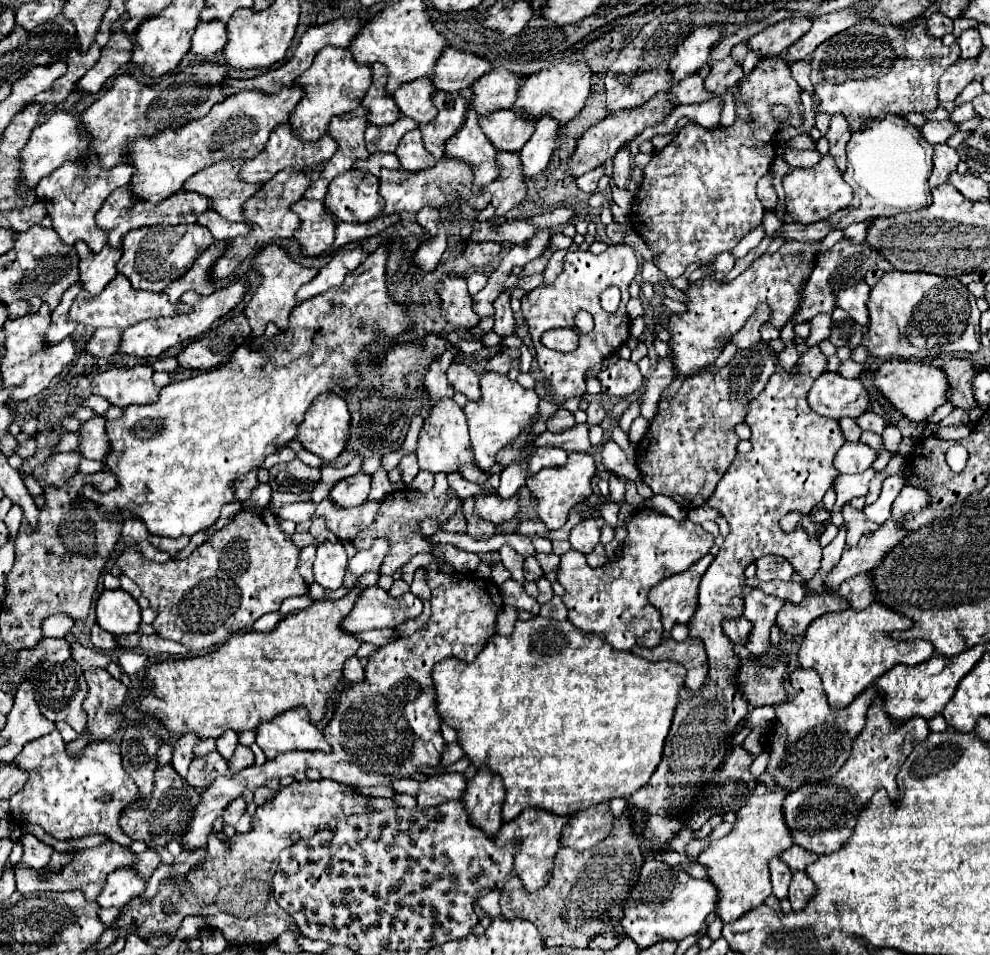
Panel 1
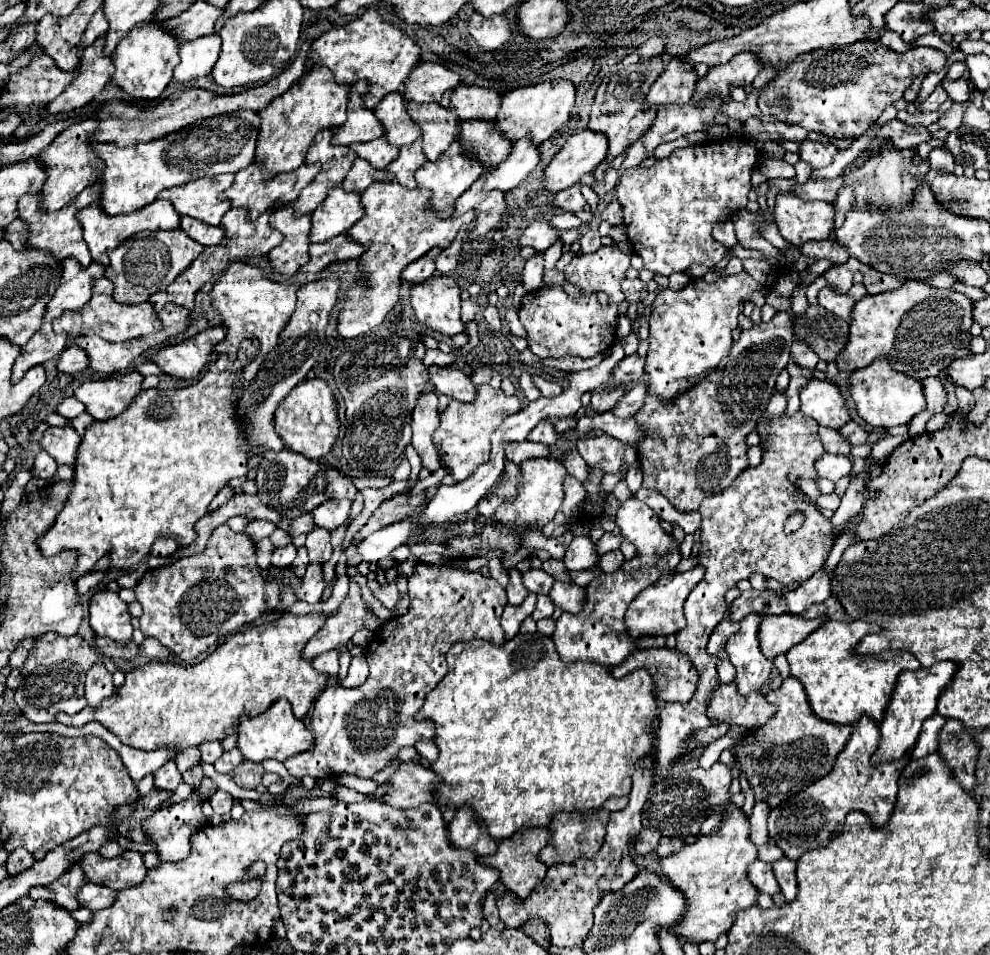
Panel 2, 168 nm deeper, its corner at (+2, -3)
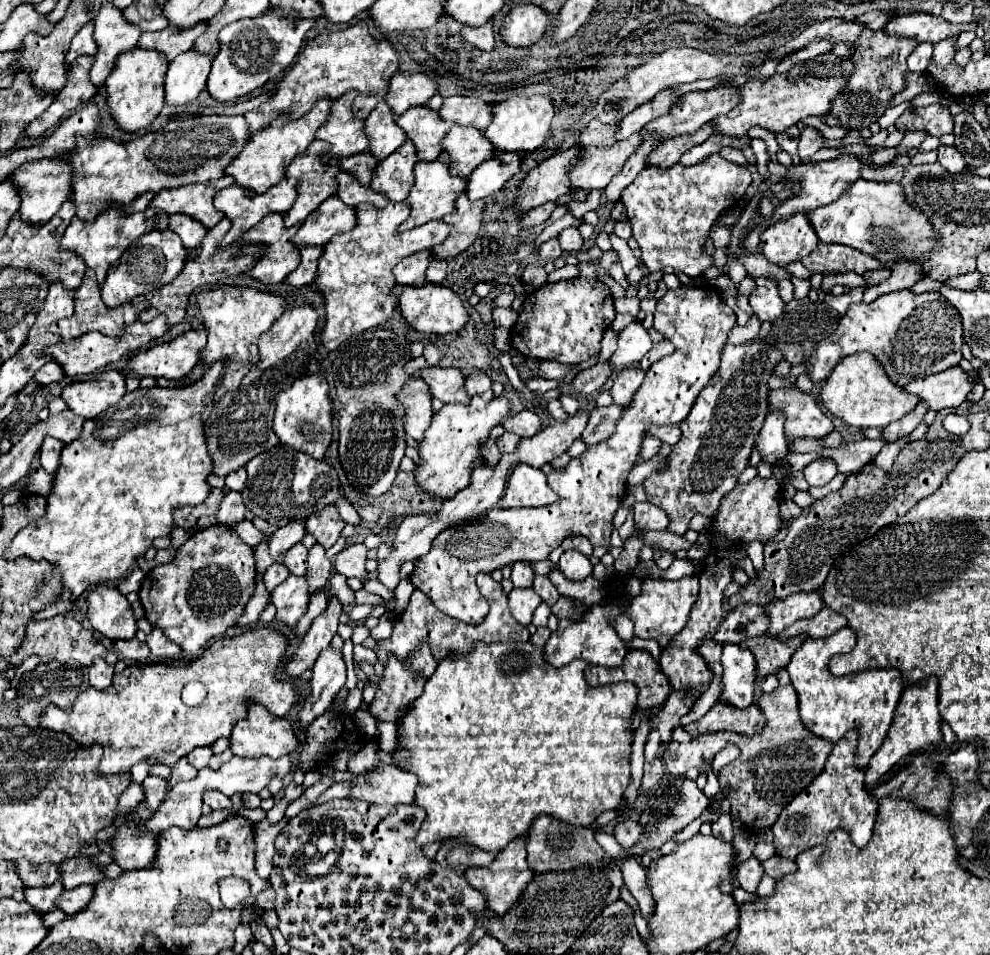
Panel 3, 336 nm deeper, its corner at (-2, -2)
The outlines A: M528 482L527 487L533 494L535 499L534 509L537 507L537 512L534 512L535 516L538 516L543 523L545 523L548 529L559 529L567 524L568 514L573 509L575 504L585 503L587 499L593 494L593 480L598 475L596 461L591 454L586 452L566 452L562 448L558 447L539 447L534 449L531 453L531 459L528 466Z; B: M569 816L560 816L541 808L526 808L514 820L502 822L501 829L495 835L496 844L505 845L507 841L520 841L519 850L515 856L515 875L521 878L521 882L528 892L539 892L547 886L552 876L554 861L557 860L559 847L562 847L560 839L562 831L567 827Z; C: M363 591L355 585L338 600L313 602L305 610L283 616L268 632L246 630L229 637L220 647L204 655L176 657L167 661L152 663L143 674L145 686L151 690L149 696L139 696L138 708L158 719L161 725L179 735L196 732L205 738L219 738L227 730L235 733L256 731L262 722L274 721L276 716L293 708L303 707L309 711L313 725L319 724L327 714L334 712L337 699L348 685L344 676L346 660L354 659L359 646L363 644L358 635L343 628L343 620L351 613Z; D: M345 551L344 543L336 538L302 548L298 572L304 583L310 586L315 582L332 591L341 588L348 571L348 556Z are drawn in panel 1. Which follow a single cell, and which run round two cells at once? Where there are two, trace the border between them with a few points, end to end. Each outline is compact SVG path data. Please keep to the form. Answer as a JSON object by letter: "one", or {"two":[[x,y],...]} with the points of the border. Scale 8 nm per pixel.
{"A":{"two":[[568,453],[565,465],[561,467],[543,467],[529,476]]},"B":"one","C":"one","D":{"two":[[316,545],[313,561],[314,581]]}}

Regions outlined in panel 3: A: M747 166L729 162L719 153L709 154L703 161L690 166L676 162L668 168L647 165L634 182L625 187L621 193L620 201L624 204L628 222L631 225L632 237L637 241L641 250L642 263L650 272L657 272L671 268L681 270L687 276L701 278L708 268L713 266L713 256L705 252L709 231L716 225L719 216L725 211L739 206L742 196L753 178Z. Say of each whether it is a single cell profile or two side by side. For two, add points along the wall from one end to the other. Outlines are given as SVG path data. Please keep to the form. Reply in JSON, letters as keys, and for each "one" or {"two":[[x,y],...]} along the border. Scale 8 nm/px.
{"A":"one"}

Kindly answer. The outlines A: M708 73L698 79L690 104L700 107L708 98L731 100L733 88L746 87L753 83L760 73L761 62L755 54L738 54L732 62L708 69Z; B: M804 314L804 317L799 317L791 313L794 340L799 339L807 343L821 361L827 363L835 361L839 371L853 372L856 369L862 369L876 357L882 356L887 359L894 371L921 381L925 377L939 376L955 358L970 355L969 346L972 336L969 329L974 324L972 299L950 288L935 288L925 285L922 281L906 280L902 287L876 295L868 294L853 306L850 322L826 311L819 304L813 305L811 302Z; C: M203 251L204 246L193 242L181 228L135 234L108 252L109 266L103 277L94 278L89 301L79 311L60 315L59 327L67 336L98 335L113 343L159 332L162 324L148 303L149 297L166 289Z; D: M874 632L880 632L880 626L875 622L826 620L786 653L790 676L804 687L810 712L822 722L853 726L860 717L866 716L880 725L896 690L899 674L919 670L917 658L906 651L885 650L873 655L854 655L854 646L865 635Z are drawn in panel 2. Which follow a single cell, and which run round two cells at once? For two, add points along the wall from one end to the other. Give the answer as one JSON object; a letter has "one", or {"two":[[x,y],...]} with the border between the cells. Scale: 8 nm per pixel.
{"A":"one","B":{"two":[[850,322],[848,324],[846,343],[833,357],[834,360]]},"C":{"two":[[103,276],[113,285],[111,295],[117,302],[125,304],[147,302]]},"D":"one"}

